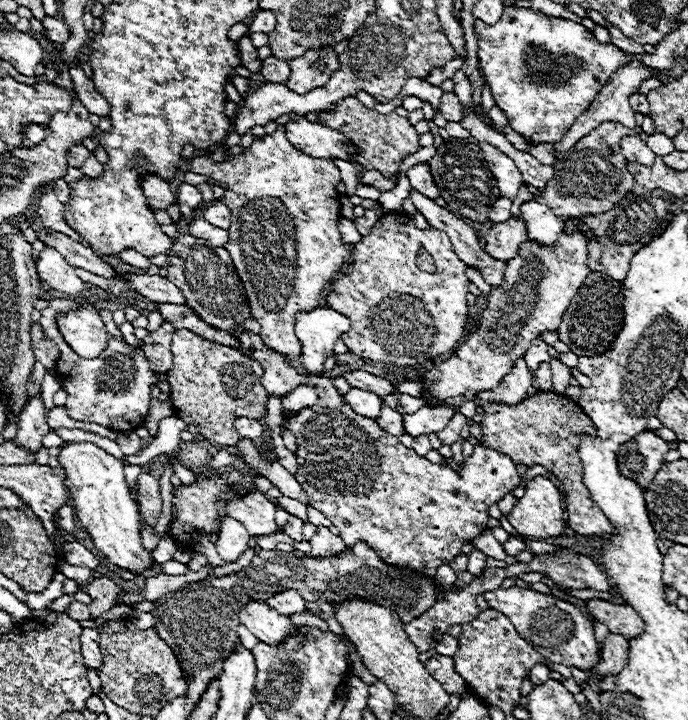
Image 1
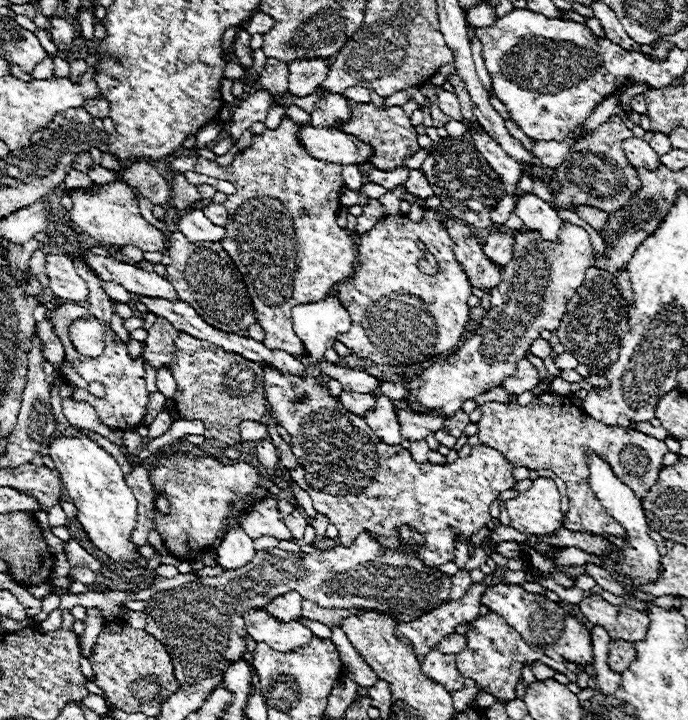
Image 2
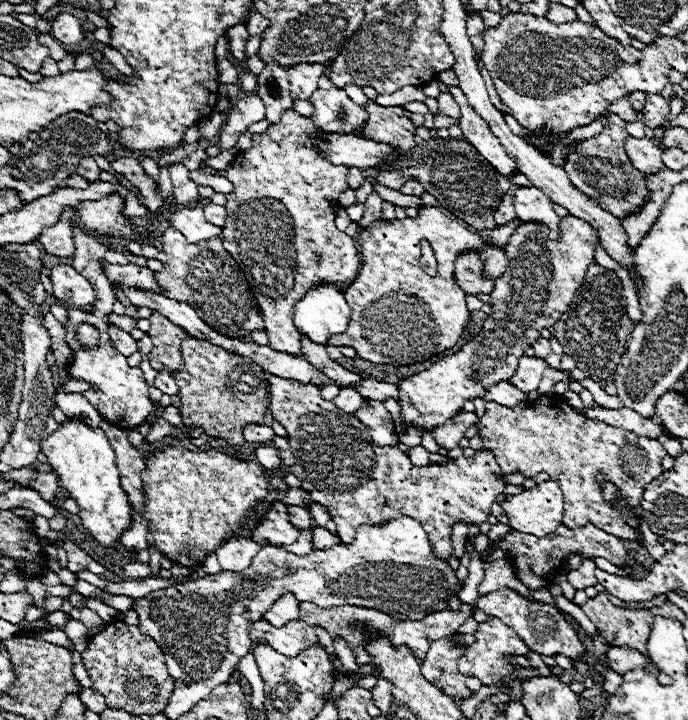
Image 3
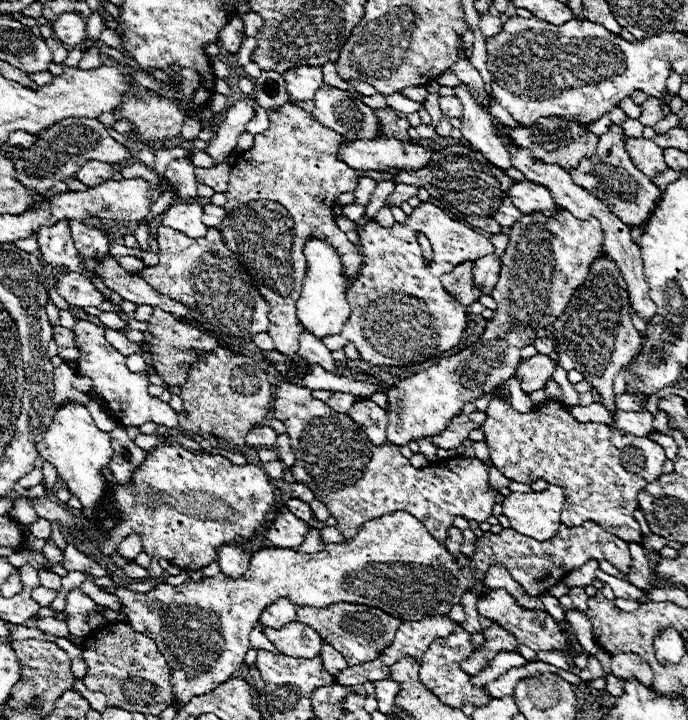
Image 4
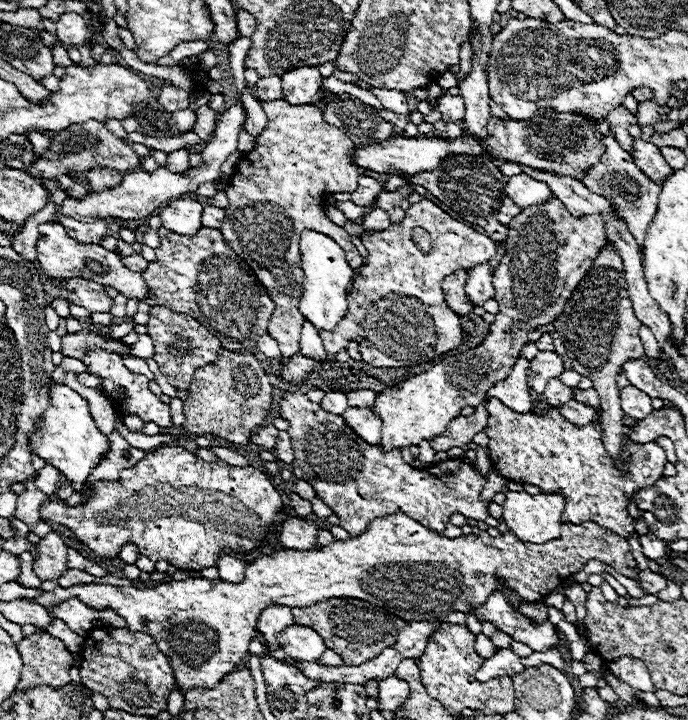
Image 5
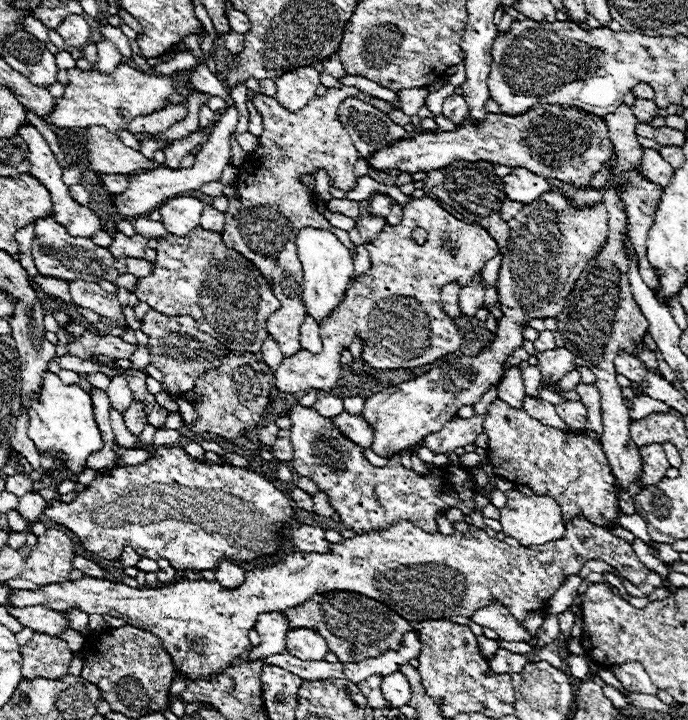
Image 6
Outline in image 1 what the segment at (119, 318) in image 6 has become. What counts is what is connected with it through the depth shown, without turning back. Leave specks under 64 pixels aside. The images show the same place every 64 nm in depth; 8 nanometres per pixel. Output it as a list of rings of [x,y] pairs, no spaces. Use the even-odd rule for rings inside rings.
[[[44,248],[36,260],[36,270],[40,280],[44,280],[50,288],[68,294],[68,296],[78,296],[84,290],[84,282],[74,274],[74,268],[54,250],[54,248]]]

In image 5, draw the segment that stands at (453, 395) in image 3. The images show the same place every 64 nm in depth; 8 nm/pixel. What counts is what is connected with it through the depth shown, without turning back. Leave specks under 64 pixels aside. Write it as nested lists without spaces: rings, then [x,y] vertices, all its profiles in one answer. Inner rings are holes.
[[[552,198],[546,204],[540,204],[536,208],[524,208],[512,224],[508,224],[508,238],[506,238],[506,254],[500,262],[500,266],[494,272],[494,288],[496,296],[494,300],[500,304],[500,312],[494,316],[494,322],[490,326],[488,336],[484,342],[472,350],[466,350],[462,354],[446,356],[438,364],[434,364],[430,370],[416,374],[392,388],[386,388],[374,402],[374,410],[382,416],[382,448],[406,448],[412,444],[420,444],[420,440],[428,440],[434,436],[440,436],[448,422],[460,416],[460,410],[464,406],[478,406],[482,402],[484,394],[500,380],[508,378],[512,366],[516,364],[522,346],[528,342],[528,332],[536,330],[542,324],[552,324],[564,310],[564,304],[572,296],[572,292],[578,288],[582,278],[586,276],[588,268],[592,266],[592,260],[600,254],[606,242],[606,230],[602,216],[582,216],[574,218],[560,200]]]

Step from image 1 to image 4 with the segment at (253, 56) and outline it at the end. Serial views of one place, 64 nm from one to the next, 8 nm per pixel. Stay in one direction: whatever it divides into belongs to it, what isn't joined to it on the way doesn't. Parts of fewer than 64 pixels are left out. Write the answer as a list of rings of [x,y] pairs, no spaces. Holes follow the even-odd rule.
[[[234,16],[230,20],[230,24],[220,30],[220,36],[218,36],[218,40],[224,44],[224,48],[232,54],[238,54],[244,38],[246,38],[246,34],[244,34],[244,24],[242,24],[240,16]]]

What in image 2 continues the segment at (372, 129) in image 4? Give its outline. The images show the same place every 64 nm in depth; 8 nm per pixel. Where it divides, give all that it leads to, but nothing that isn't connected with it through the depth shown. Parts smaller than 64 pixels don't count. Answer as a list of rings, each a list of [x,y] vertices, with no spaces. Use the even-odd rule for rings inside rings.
[[[324,96],[324,100],[316,106],[316,112],[310,114],[310,124],[334,128],[334,122],[344,118],[348,118],[346,96]]]

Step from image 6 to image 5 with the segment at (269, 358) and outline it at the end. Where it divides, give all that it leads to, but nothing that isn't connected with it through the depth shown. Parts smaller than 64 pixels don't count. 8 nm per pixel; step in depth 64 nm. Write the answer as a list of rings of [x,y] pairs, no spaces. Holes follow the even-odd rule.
[[[264,334],[262,336],[262,340],[258,340],[258,350],[262,352],[262,354],[266,354],[268,358],[282,358],[280,356],[280,350],[278,350],[278,344],[268,336],[268,334]]]

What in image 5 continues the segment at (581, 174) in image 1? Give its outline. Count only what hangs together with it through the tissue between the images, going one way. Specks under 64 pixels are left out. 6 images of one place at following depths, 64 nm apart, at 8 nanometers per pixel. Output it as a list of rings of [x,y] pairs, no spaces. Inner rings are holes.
[[[612,134],[604,136],[604,148],[606,152],[602,154],[600,162],[594,164],[592,168],[586,170],[584,178],[580,182],[590,190],[600,196],[608,196],[608,202],[612,202],[614,210],[620,214],[620,218],[628,224],[628,230],[632,236],[636,236],[636,242],[642,246],[642,240],[646,236],[648,224],[652,222],[656,208],[658,208],[658,194],[662,192],[660,184],[654,184],[648,176],[644,176],[636,164],[632,162],[632,156],[616,142]]]

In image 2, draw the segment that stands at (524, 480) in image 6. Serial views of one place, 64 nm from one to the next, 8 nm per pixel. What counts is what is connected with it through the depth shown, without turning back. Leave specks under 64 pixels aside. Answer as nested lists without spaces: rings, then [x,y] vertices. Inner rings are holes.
[[[552,392],[536,396],[528,406],[486,402],[480,410],[482,418],[478,422],[478,438],[484,446],[500,450],[514,468],[526,466],[528,470],[552,470],[566,482],[568,512],[564,516],[564,526],[572,532],[592,532],[616,538],[624,536],[624,528],[606,514],[604,506],[596,500],[592,488],[588,486],[588,464],[584,460],[588,450],[600,452],[608,458],[616,476],[620,476],[620,480],[624,480],[624,484],[628,484],[640,498],[656,484],[662,468],[662,456],[668,452],[662,440],[648,434],[604,428],[600,422],[592,420],[574,406],[568,396]]]

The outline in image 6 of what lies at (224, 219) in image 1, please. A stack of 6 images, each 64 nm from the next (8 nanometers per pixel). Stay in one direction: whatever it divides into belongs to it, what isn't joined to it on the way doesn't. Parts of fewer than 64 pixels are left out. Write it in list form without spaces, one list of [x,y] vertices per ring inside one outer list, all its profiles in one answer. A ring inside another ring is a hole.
[[[206,206],[202,216],[200,216],[200,226],[204,226],[204,230],[222,232],[222,228],[224,228],[224,212],[218,212],[216,208]]]

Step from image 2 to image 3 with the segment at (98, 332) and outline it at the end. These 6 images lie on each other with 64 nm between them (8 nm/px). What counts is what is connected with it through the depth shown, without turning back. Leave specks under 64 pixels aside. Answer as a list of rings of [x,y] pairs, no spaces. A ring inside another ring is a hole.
[[[80,324],[76,338],[84,348],[96,348],[98,342],[100,342],[100,334],[92,324]]]

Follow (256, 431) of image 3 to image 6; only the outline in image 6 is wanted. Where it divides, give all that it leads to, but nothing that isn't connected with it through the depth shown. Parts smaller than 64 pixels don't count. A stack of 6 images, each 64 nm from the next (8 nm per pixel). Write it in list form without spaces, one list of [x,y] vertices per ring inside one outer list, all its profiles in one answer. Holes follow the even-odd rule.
[[[268,422],[268,424],[264,424],[262,428],[258,428],[258,440],[260,440],[262,444],[266,444],[266,446],[274,446],[278,430],[280,430],[280,428],[278,428],[274,422]]]

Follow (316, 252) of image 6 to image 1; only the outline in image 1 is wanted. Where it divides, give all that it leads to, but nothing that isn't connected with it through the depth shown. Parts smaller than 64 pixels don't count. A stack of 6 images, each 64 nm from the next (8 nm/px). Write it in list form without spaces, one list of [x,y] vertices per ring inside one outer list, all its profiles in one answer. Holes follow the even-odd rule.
[[[324,306],[296,314],[296,336],[302,344],[302,364],[306,376],[318,376],[324,360],[334,354],[334,342],[348,332],[350,320]]]

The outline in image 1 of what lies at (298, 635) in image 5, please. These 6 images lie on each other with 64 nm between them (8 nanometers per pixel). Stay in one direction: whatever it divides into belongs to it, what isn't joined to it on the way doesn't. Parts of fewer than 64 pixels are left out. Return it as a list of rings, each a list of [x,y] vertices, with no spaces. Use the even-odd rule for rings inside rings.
[[[248,600],[240,608],[238,618],[240,624],[244,624],[260,642],[268,644],[280,644],[286,634],[294,630],[294,622],[290,618],[278,614],[274,608],[260,600]]]

